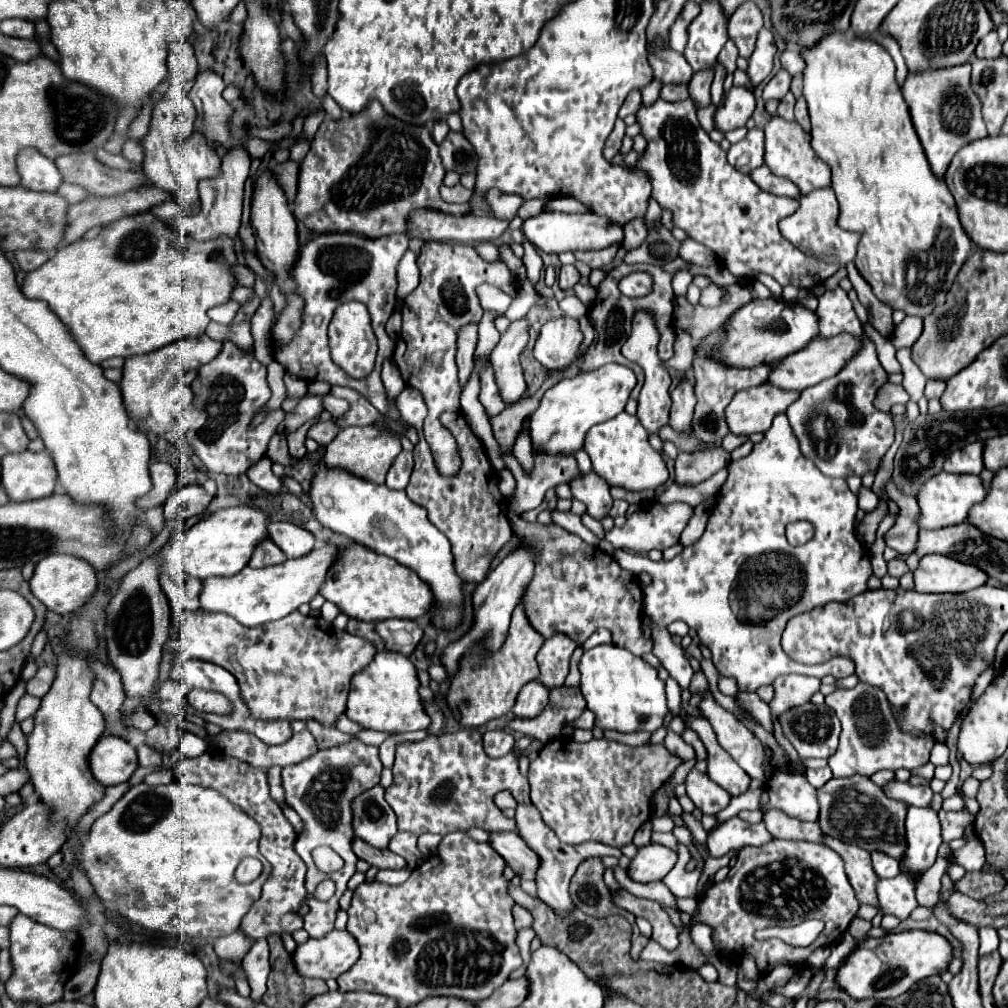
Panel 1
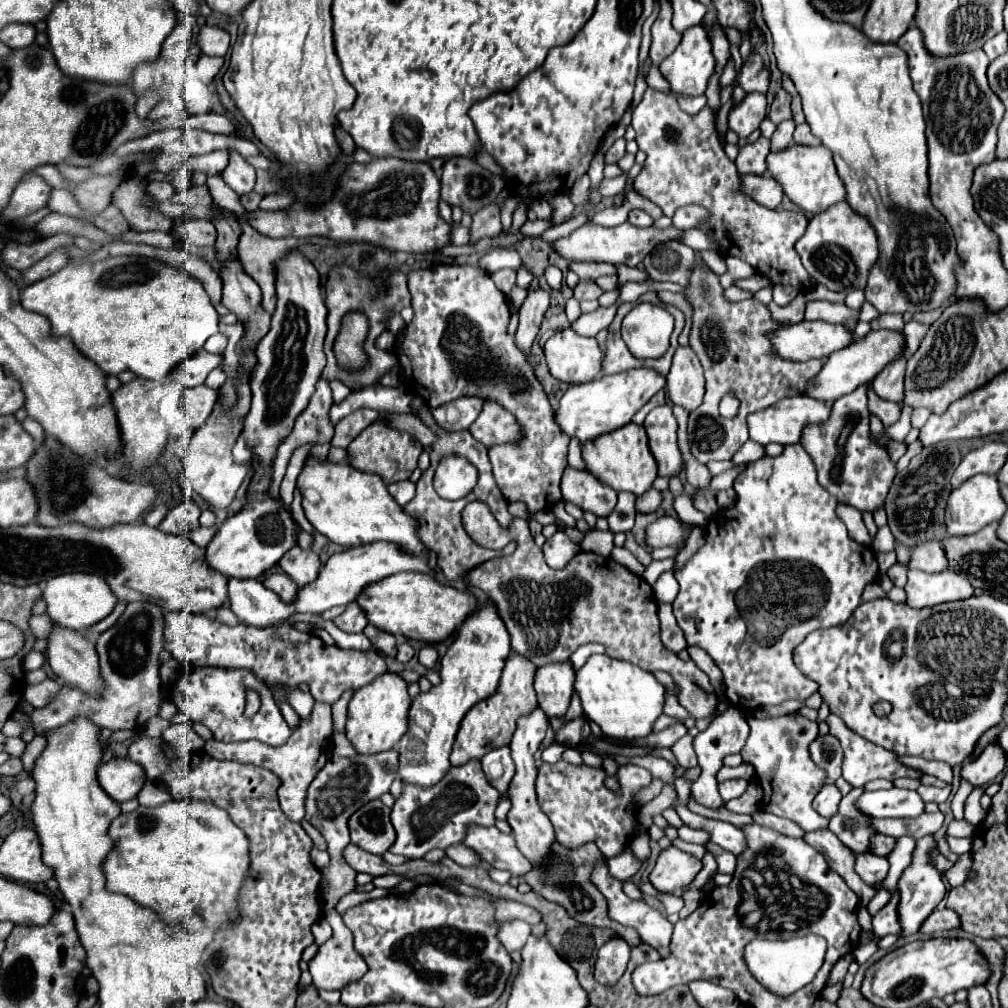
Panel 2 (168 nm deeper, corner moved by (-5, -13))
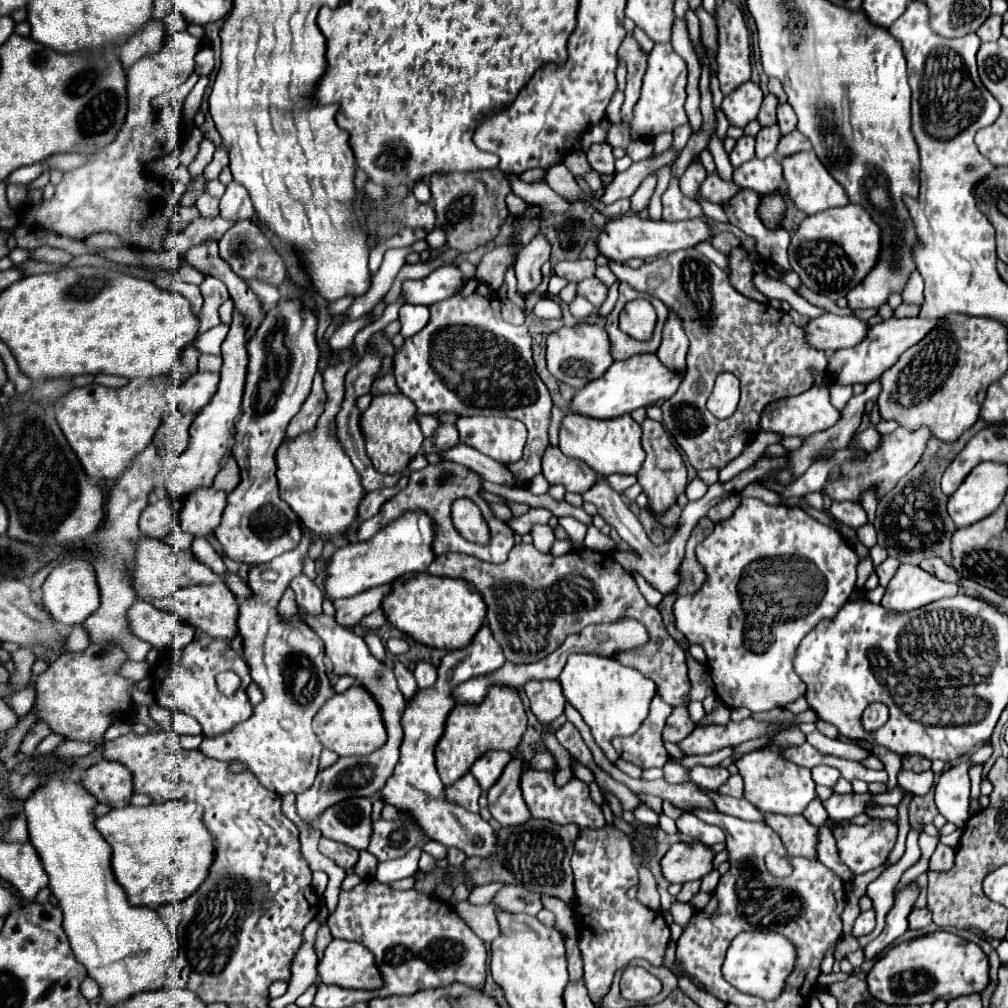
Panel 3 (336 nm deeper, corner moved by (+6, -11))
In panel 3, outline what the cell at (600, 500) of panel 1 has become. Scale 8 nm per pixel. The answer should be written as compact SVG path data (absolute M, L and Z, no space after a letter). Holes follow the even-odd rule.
M547 446L543 454L543 474L549 484L563 484L567 492L583 494L597 482L597 472L593 472L583 460L565 456L557 446Z

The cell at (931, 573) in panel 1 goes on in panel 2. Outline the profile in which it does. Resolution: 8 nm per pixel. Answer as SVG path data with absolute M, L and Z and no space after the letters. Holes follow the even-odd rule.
M908 570L906 594L908 594L906 602L910 606L924 608L970 598L974 594L974 586L964 576L952 570L942 570L936 574L928 574L922 570Z

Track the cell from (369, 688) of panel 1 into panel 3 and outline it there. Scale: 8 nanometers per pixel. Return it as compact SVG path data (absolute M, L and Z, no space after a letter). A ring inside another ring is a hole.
M359 684L329 698L313 718L313 730L323 748L333 750L337 756L367 756L385 744L385 724L381 720L381 710Z

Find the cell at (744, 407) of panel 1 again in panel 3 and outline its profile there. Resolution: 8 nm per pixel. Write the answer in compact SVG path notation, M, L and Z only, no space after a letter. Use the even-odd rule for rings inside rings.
M813 386L803 394L789 396L789 398L785 398L785 404L779 402L777 406L771 406L763 412L761 430L773 430L773 432L779 432L781 436L801 436L801 438L805 438L805 436L811 436L813 432L821 432L825 428L831 428L839 420L841 414L831 404L829 396L831 396L829 386L821 386L821 388Z

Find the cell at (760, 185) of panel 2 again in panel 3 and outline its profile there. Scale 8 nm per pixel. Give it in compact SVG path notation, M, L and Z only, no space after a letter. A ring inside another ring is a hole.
M709 174L701 188L699 188L699 194L701 198L709 200L709 202L715 202L715 204L723 204L727 202L729 198L733 198L741 188L737 188L733 182L725 182L721 180L717 174Z

